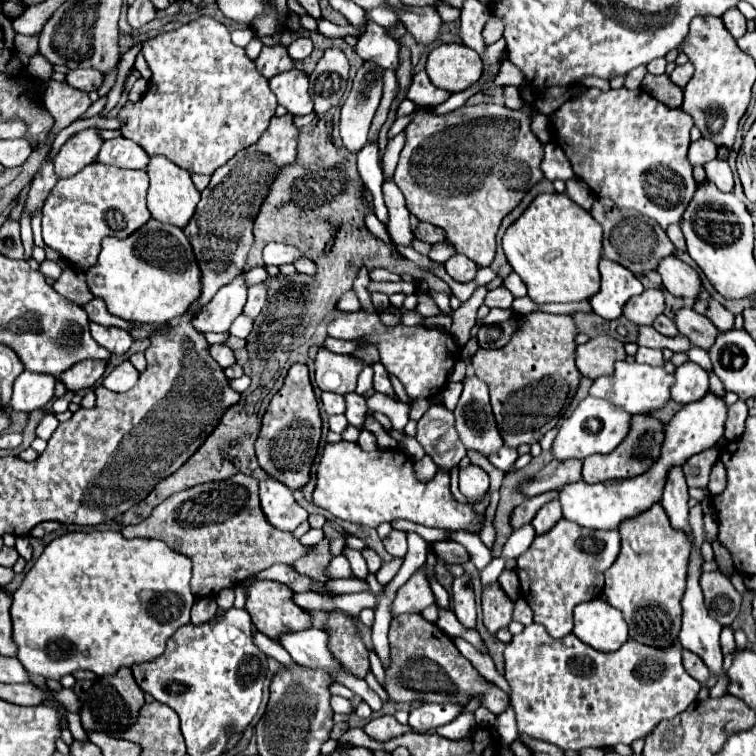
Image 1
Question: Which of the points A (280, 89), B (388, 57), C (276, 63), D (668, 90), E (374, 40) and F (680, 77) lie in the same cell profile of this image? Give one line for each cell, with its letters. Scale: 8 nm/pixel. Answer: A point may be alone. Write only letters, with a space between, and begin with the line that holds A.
A
B E
C
D
F

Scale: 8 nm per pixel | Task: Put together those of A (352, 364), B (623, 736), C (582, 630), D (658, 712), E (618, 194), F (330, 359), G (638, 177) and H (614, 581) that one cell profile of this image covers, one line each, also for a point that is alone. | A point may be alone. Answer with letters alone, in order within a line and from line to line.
A F
B D
C
E G
H

